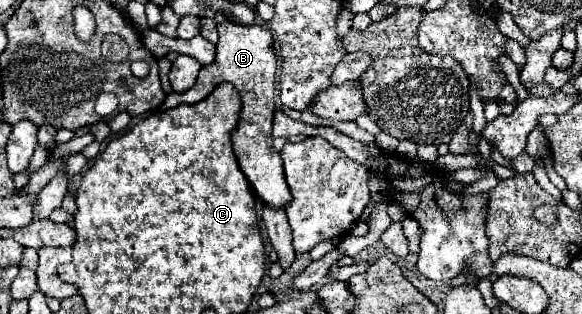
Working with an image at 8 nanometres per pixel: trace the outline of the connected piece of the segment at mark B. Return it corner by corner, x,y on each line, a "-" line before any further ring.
227,21
217,29
219,29
219,43
217,43
215,63
199,71
199,77
189,91
167,97
161,109
171,109
181,103
191,105
203,101
217,85
231,83
241,95
241,113
239,123
231,136
232,147
237,155
239,167
249,181
249,187
255,191
255,195
289,195
289,187
283,175
283,161
279,153
273,149
273,135
271,135
271,123
275,113
275,71
277,71
277,57
273,49
271,31
259,25
239,25
233,21

